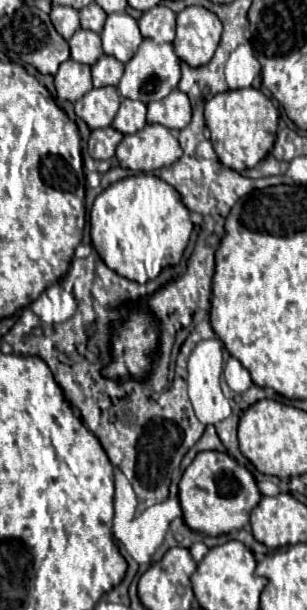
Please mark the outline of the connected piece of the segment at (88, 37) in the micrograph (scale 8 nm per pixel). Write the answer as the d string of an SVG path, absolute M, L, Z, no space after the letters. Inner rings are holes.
M79 28L73 34L73 38L69 40L69 48L71 48L71 58L79 64L93 66L95 60L99 60L103 56L99 34L85 30L85 28Z

